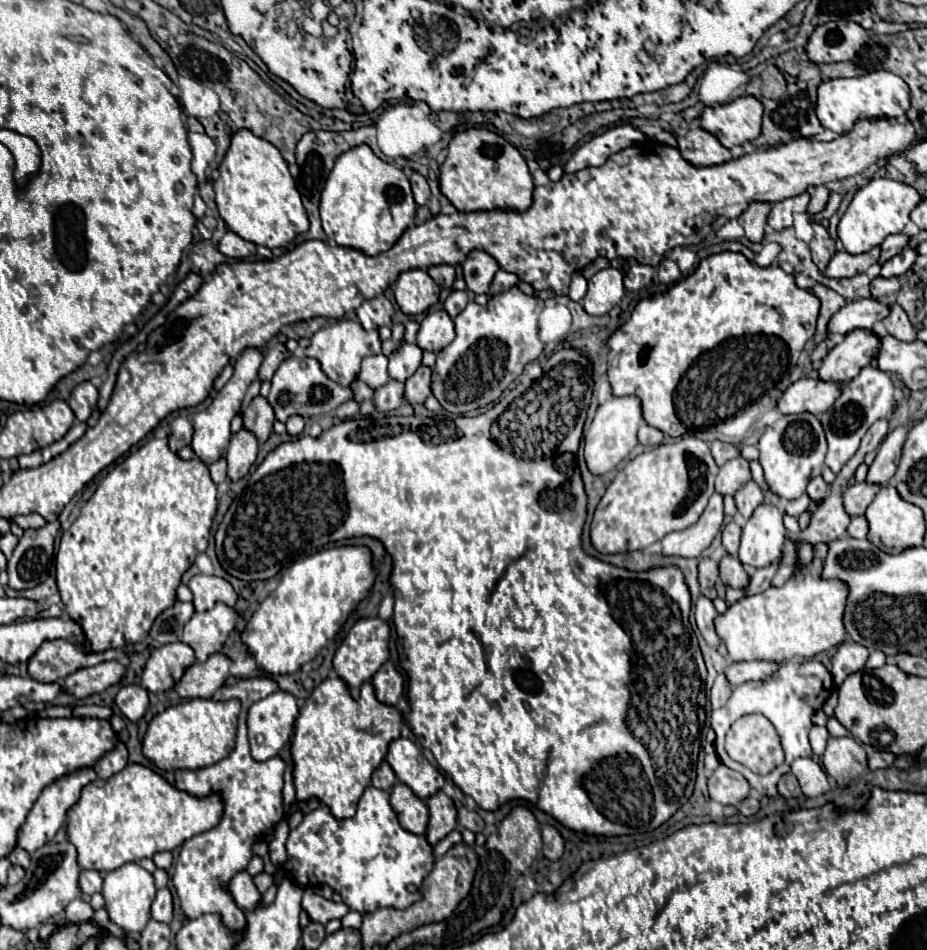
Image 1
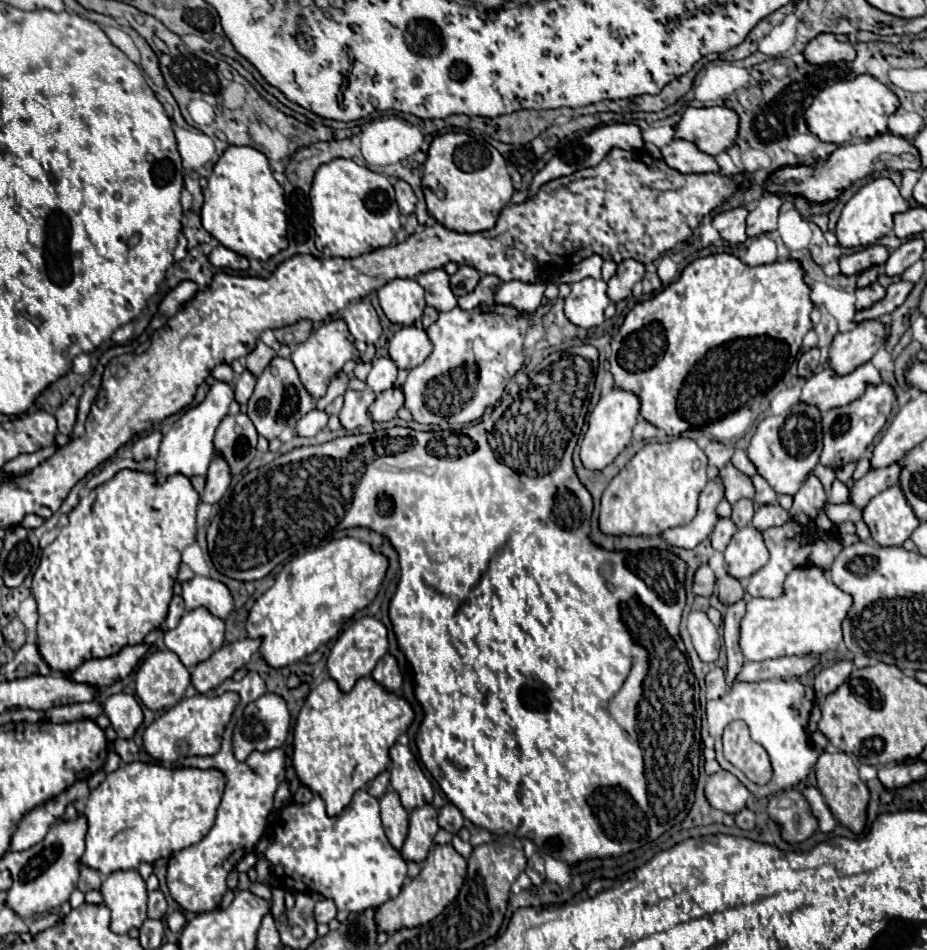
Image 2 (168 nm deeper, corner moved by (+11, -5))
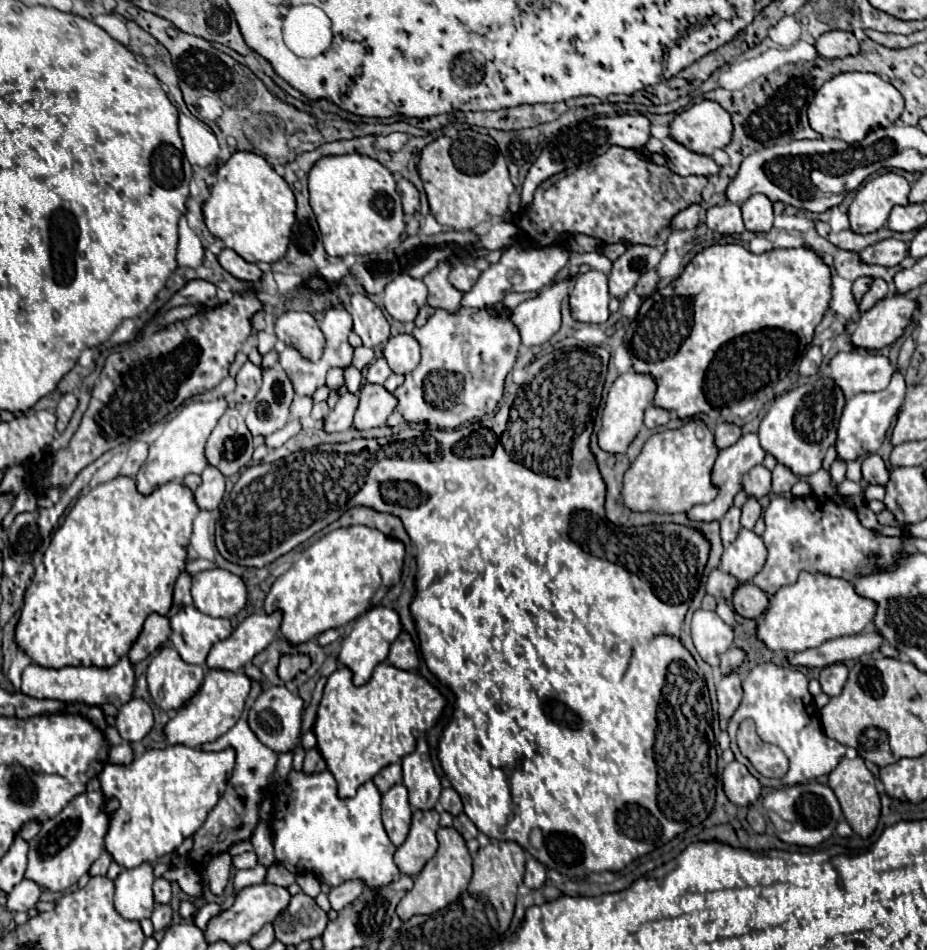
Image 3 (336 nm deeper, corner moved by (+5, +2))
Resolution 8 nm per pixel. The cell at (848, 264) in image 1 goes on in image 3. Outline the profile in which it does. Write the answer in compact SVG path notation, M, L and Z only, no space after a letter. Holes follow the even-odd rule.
M884 239L878 241L876 245L870 245L860 251L860 259L864 263L874 263L874 265L898 265L904 257L908 255L906 243L898 239Z

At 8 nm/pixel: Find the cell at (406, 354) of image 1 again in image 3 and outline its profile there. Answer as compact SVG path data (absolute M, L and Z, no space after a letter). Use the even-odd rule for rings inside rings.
M380 357L380 359L376 359L374 363L370 363L368 373L366 373L366 381L368 381L368 383L384 383L390 375L392 375L392 369L390 369L388 363L384 361L384 357Z

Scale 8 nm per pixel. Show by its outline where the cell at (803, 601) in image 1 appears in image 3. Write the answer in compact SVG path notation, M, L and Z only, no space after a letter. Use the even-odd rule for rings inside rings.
M802 571L796 585L780 587L772 597L770 605L756 621L756 635L770 651L796 653L810 647L818 647L828 639L856 635L872 621L876 603L860 597L850 581Z

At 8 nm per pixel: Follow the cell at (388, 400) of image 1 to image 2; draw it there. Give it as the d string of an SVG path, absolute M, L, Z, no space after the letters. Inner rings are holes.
M346 390L344 394L344 406L338 414L340 418L340 424L342 428L346 430L356 430L364 424L370 422L370 416L368 416L368 406L374 402L376 394L372 390Z

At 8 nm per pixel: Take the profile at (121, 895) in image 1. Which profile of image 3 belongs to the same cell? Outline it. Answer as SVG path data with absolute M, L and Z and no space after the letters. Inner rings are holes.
M144 863L136 869L122 869L122 873L116 877L116 895L114 895L114 907L124 919L140 921L144 917L152 915L154 909L154 897L152 897L152 865Z

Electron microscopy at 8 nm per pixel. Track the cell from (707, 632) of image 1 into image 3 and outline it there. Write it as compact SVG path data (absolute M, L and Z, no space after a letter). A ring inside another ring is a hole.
M698 609L692 617L692 639L700 657L710 667L716 667L720 663L718 655L732 647L734 633L714 611Z

